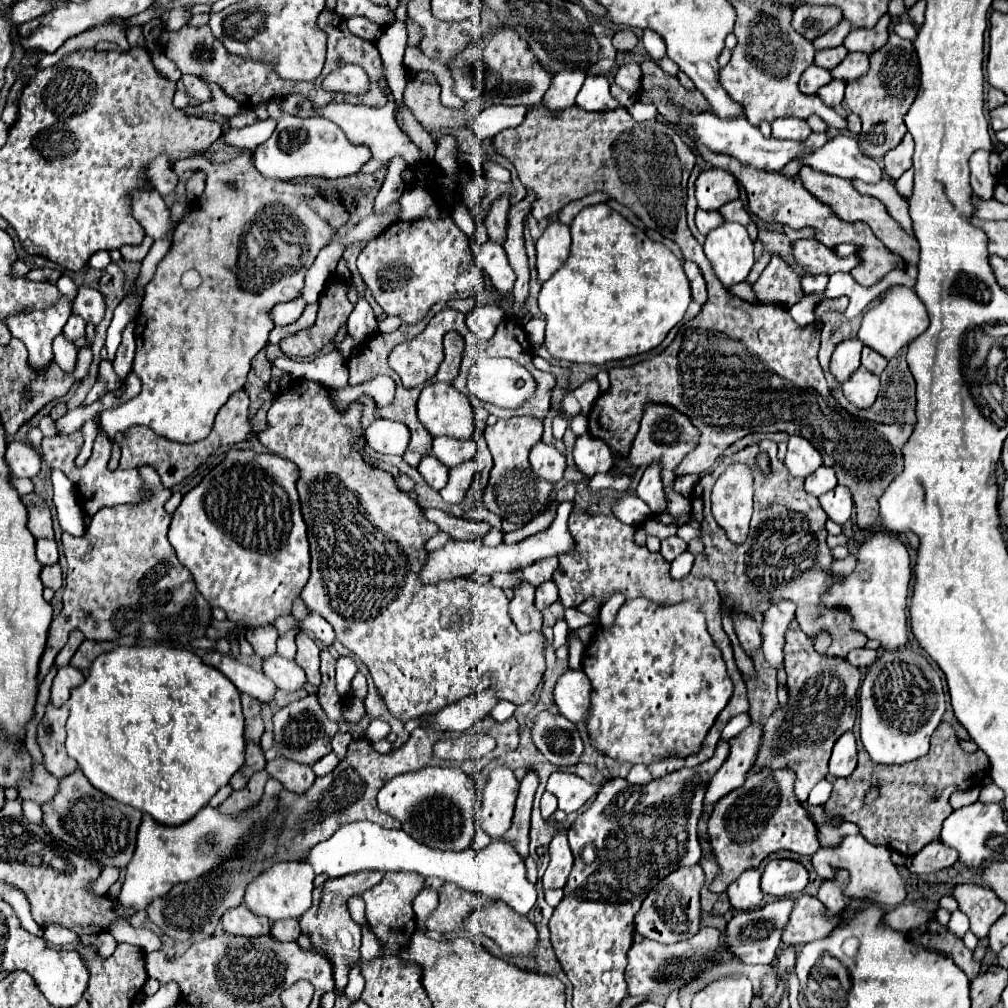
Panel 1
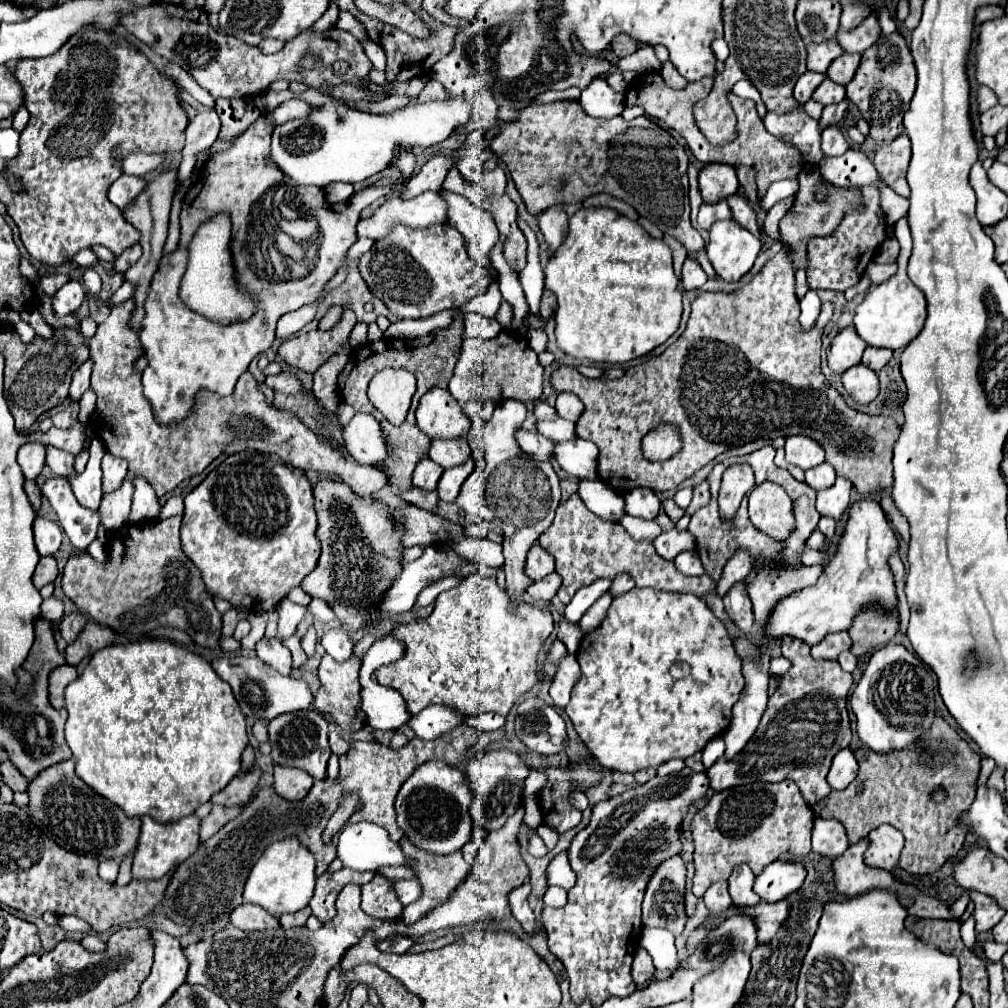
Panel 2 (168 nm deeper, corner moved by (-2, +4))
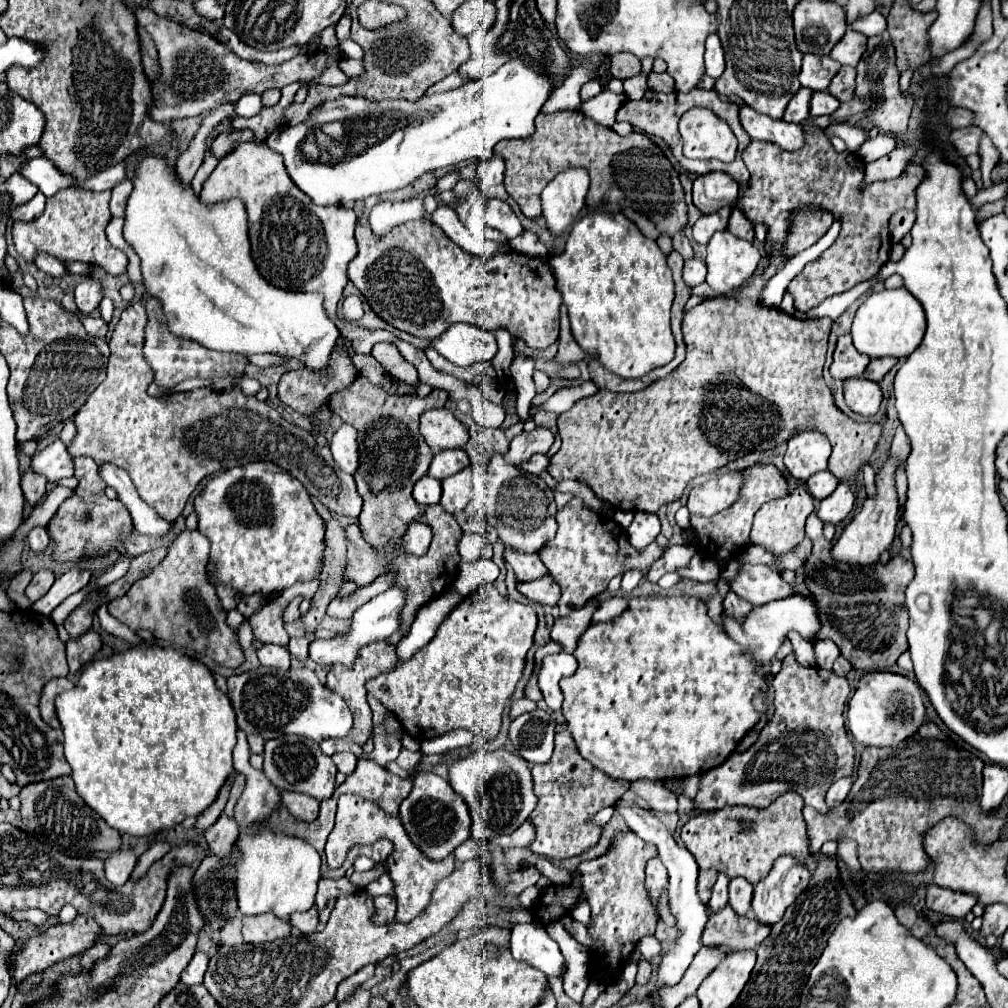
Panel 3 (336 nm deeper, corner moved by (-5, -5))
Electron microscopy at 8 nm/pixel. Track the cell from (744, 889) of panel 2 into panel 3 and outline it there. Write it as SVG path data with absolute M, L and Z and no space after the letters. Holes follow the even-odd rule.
M733 878L729 882L729 904L731 904L731 908L739 916L745 916L751 908L751 900L753 900L753 886L743 878Z

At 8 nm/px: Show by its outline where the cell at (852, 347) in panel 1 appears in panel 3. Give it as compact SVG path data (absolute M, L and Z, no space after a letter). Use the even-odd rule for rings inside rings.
M843 334L837 340L837 348L833 354L833 364L831 364L831 376L839 380L863 376L865 368L869 364L869 356L859 354L851 342L851 334Z

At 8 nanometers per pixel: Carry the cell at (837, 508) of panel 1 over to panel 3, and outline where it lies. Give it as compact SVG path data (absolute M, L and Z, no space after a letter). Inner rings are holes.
M841 480L839 486L835 488L835 492L831 496L827 496L825 500L821 500L817 514L825 524L827 522L837 524L853 510L853 502L855 502L855 498L853 498L849 484Z

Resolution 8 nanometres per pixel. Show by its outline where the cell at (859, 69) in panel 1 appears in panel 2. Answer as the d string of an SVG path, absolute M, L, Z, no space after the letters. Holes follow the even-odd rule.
M844 53L838 59L834 59L834 63L828 67L826 75L840 85L848 85L858 69L860 63L860 55L852 55L852 53Z

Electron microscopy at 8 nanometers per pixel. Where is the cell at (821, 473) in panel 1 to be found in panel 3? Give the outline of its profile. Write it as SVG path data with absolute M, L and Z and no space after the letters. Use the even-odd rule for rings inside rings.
M823 470L823 472L813 474L807 480L807 490L815 500L823 500L837 488L837 484L839 484L839 480L829 470Z

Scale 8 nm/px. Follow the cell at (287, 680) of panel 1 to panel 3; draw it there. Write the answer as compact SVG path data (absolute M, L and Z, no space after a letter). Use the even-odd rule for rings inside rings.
M263 644L259 650L257 650L257 656L259 656L259 662L263 666L271 666L271 668L281 668L281 670L287 670L291 660L289 660L289 650L283 648L283 646L277 646L277 644Z

